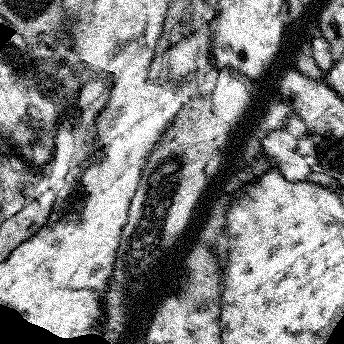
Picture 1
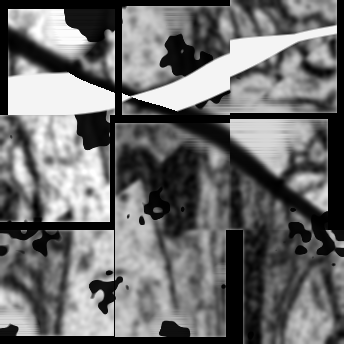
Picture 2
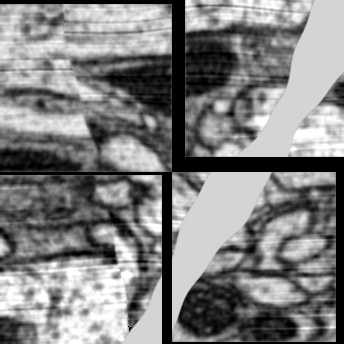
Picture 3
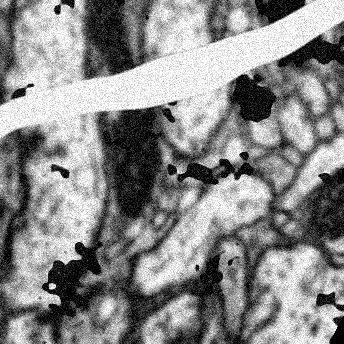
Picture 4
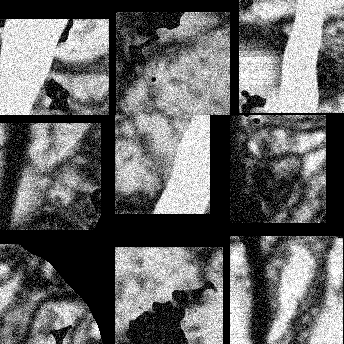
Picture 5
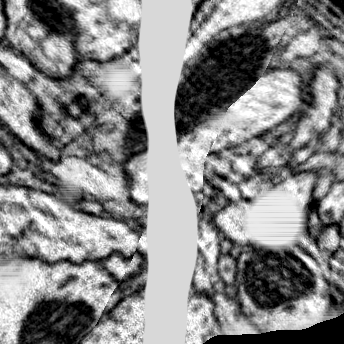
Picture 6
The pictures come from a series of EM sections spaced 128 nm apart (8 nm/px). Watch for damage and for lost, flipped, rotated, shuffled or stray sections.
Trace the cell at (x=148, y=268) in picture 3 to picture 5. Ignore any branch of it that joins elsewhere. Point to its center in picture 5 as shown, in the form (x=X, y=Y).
(x=63, y=194)

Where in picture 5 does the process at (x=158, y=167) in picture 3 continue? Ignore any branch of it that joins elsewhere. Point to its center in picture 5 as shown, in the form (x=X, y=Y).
(x=144, y=267)

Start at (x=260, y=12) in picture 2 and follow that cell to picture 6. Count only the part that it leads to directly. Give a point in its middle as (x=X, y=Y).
(x=333, y=207)

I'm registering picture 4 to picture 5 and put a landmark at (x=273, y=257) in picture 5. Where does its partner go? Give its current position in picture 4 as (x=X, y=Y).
(x=94, y=220)

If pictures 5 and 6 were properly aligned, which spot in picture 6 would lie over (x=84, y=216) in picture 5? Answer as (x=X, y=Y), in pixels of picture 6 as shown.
(x=241, y=289)

